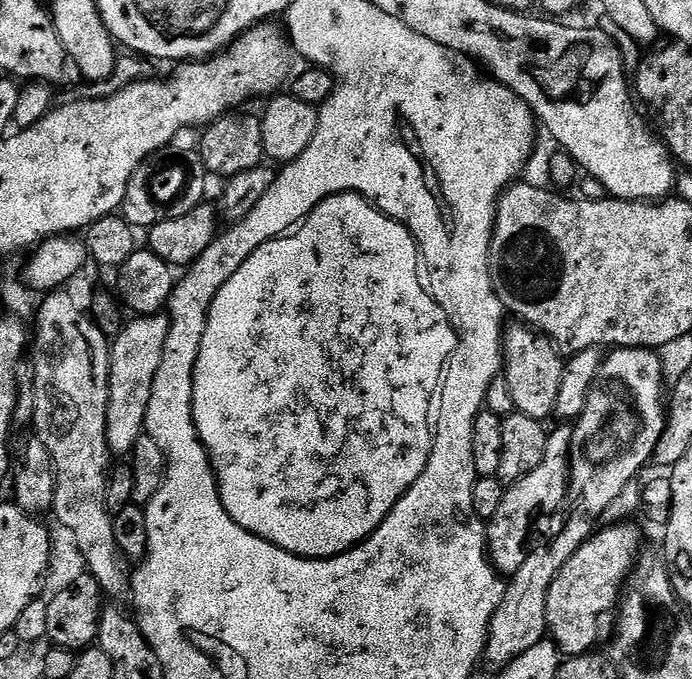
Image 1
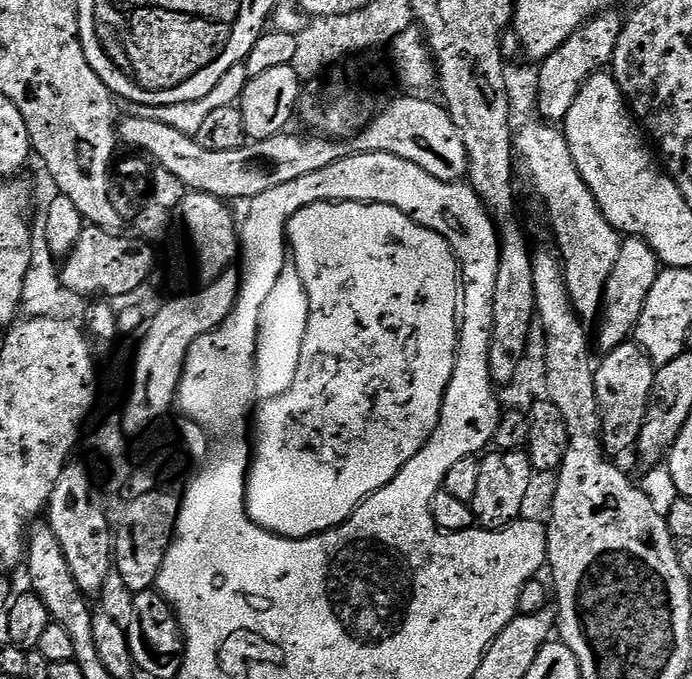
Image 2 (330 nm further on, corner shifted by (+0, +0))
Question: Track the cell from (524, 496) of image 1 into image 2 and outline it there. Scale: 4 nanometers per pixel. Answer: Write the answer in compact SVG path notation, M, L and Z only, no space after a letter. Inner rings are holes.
M636 342L618 346L603 359L596 368L596 397L600 403L602 443L609 453L615 454L637 447L657 369Z

